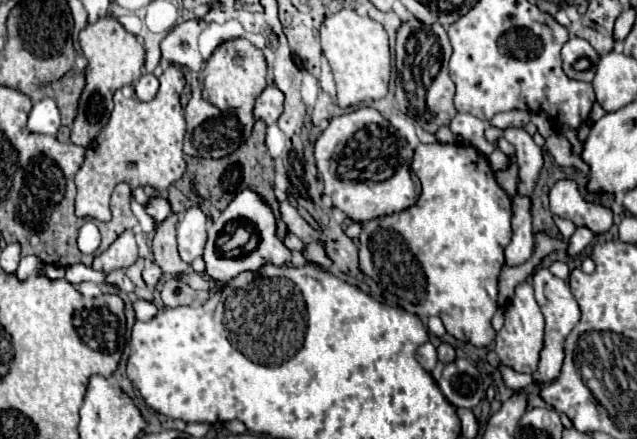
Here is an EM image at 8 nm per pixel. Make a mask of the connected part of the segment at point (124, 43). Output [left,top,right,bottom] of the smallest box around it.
[70,16,144,146]

